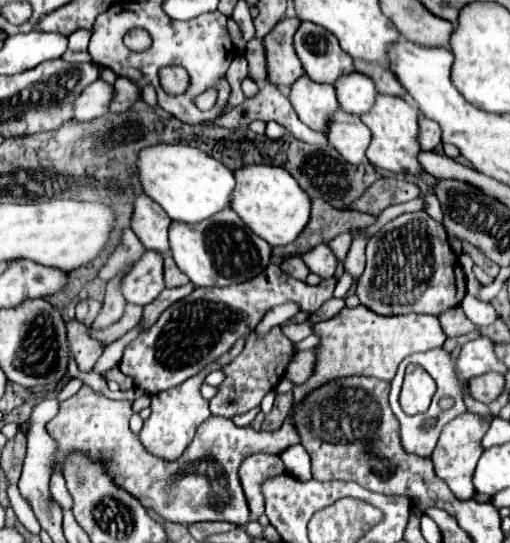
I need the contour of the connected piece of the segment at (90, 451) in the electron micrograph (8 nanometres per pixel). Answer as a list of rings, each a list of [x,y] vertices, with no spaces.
[[[82,385],[74,397],[62,401],[58,415],[50,423],[46,423],[48,435],[58,443],[54,471],[58,471],[58,473],[62,471],[62,463],[72,451],[82,451],[88,457],[98,457],[106,465],[112,481],[120,489],[134,495],[146,509],[156,511],[166,521],[174,521],[174,523],[182,523],[182,525],[190,525],[190,523],[198,523],[198,521],[230,521],[230,523],[236,523],[238,527],[244,527],[250,519],[250,511],[248,511],[246,497],[242,493],[240,479],[238,479],[240,463],[252,453],[264,451],[264,453],[278,455],[286,447],[298,443],[298,435],[296,435],[296,429],[292,429],[290,417],[284,421],[280,431],[268,433],[268,431],[254,431],[252,427],[238,427],[230,419],[220,419],[220,417],[210,415],[196,429],[196,437],[188,445],[188,449],[182,453],[182,457],[178,457],[176,461],[164,461],[144,449],[144,445],[140,443],[140,437],[136,433],[132,433],[132,429],[128,425],[130,417],[132,417],[130,401],[112,401],[112,399],[104,397],[102,393],[94,391],[92,387]]]

